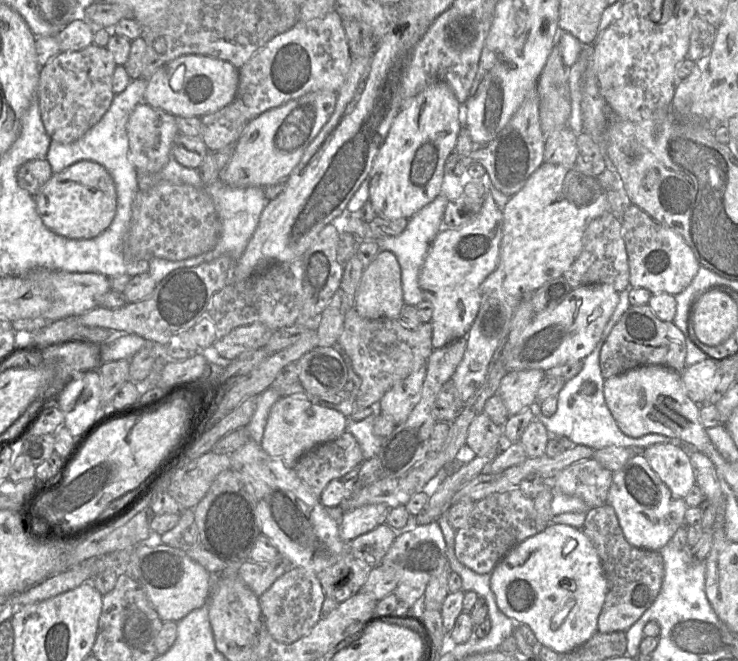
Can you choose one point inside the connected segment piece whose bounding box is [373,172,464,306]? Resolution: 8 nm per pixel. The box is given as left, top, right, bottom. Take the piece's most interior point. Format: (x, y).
(410, 247)

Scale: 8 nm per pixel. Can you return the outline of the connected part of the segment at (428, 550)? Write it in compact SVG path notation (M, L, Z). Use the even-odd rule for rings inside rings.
M432 521L399 534L381 564L390 567L396 574L398 583L393 593L400 601L413 607L423 597L434 574L441 572L448 564L447 546L439 524Z

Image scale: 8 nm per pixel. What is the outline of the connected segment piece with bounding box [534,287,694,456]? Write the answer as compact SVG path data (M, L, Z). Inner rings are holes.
M628 287L619 292L618 304L606 324L599 342L595 346L594 350L583 360L582 370L575 377L568 380L558 393L557 410L555 414L549 417L544 416L541 411L539 411L540 409L537 405L534 407L534 417L537 417L544 424L545 428L551 435L566 436L573 441L575 445L588 446L594 450L607 446L647 448L658 443L672 443L675 445L683 445L683 449L686 449L690 456L690 451L694 449L692 449L688 443L682 442L679 439L673 439L657 433L646 434L638 438L625 435L618 427L614 417L606 405L604 398L605 379L602 376L599 362L600 352L614 326L630 307L628 293L631 288L632 287ZM585 382L595 383L596 392L593 395L584 395L580 393L580 388Z

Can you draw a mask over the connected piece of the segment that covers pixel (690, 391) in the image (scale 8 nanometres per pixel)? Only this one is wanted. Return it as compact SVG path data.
M706 359L686 367L681 373L687 395L701 405L717 386L718 360Z

